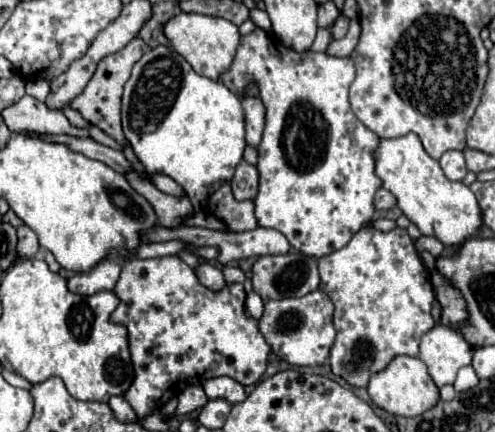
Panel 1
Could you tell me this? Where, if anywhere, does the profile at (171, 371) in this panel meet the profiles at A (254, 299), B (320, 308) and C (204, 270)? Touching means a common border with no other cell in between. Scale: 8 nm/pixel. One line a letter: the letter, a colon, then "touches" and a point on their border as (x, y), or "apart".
A: touches (245, 310)
B: touches (264, 338)
C: touches (207, 286)

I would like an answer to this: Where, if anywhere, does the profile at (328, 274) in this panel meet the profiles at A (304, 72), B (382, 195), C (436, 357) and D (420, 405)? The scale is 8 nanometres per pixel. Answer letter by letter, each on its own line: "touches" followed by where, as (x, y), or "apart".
A: touches (342, 246)
B: apart
C: touches (421, 339)
D: touches (388, 364)

